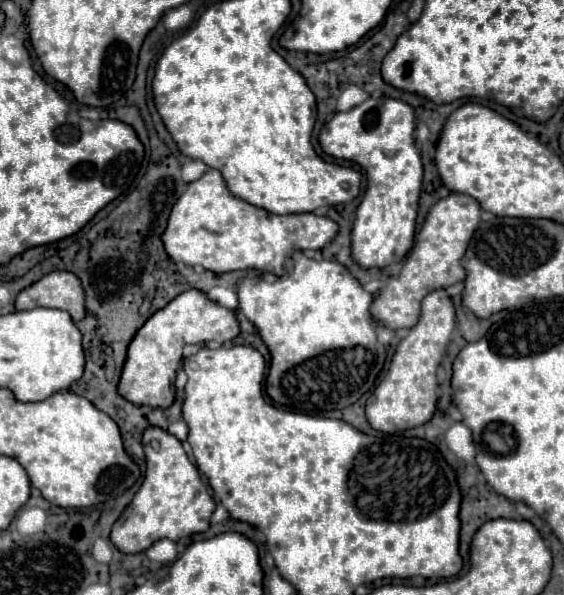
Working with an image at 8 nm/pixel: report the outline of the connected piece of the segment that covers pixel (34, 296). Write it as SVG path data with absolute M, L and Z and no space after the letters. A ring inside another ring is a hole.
M58 270L24 288L16 298L16 310L32 310L38 306L58 308L72 314L74 322L86 316L86 296L80 278L74 272Z

